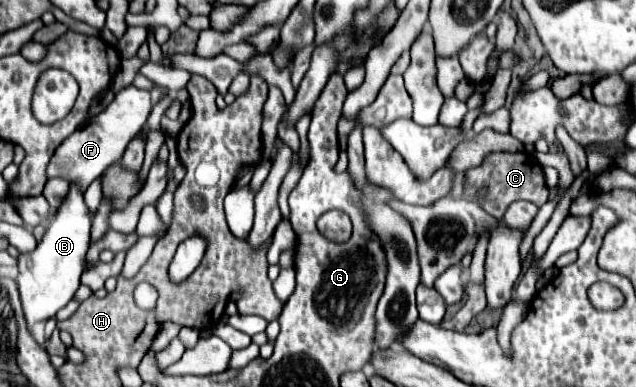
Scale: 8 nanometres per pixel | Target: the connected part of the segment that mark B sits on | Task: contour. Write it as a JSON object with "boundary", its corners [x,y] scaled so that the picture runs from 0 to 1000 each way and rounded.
{"boundary":[[[118,470],[108,486],[108,501],[102,512],[102,527],[93,532],[83,574],[68,605],[68,620],[58,630],[52,651],[30,656],[27,667],[27,739],[39,801],[42,837],[52,842],[55,832],[77,827],[108,786],[115,760],[124,744],[124,718],[134,698],[134,661],[140,646],[140,594],[143,594],[143,558],[140,537],[134,527],[127,481]]]}

